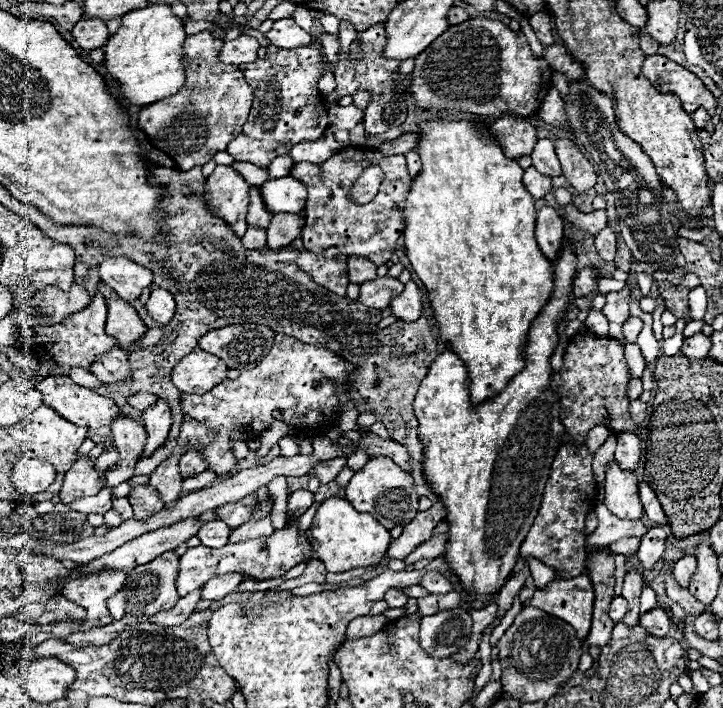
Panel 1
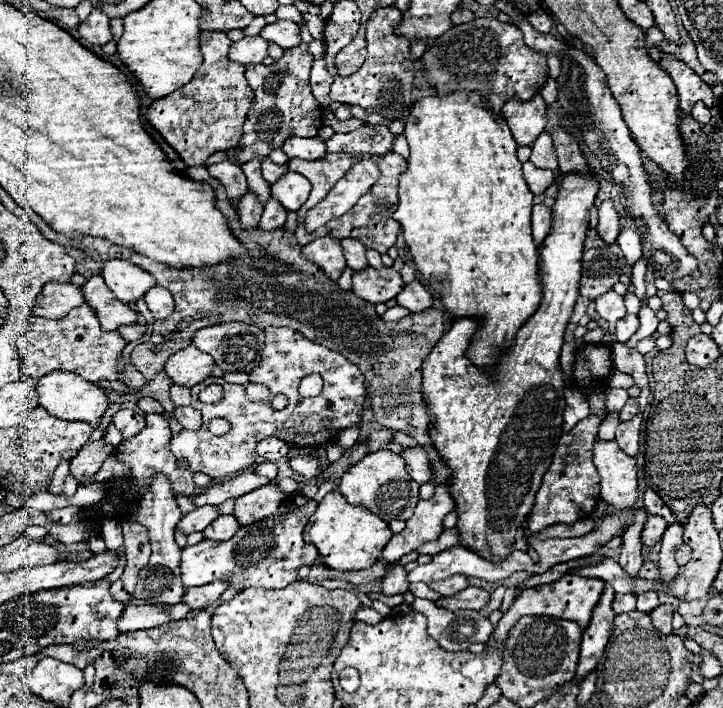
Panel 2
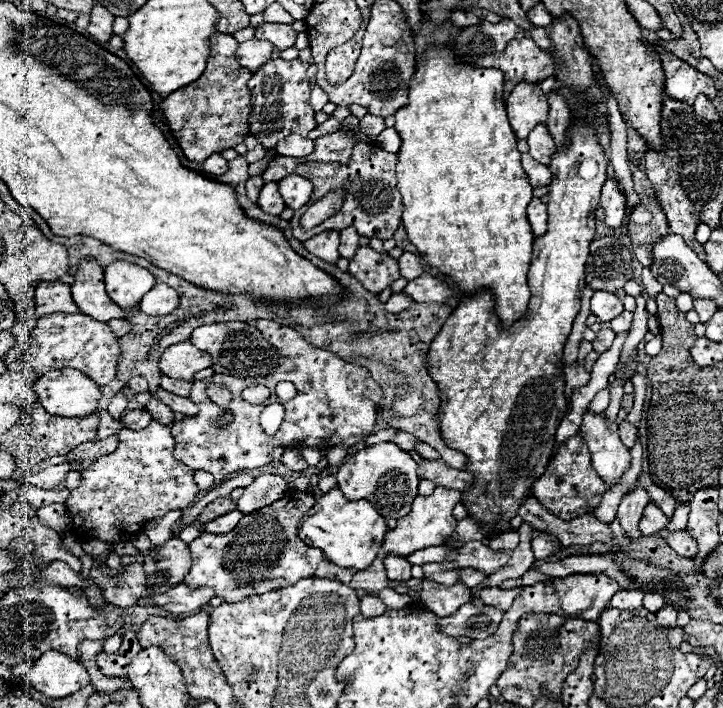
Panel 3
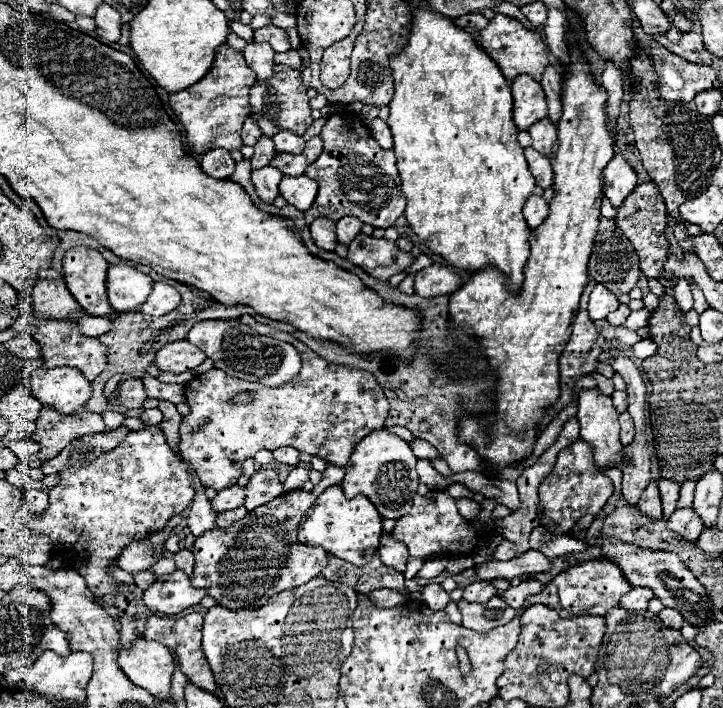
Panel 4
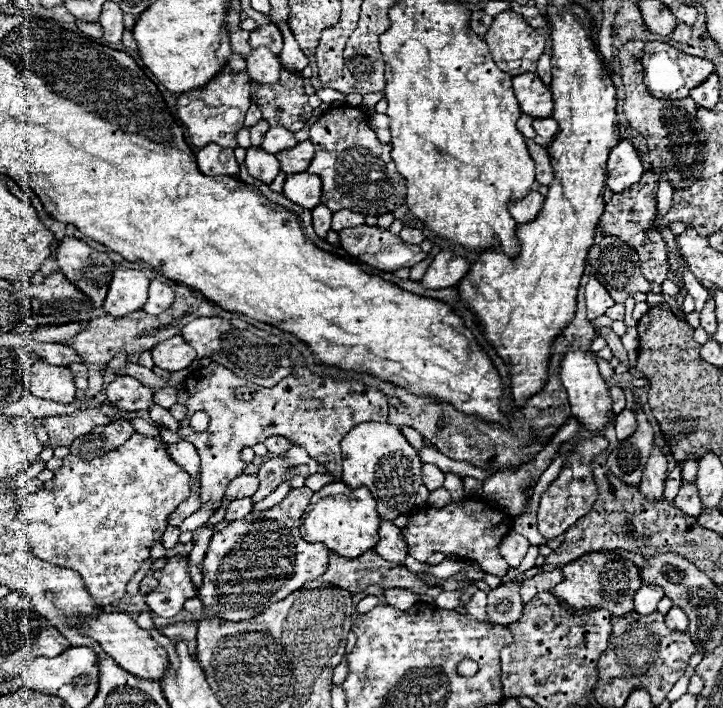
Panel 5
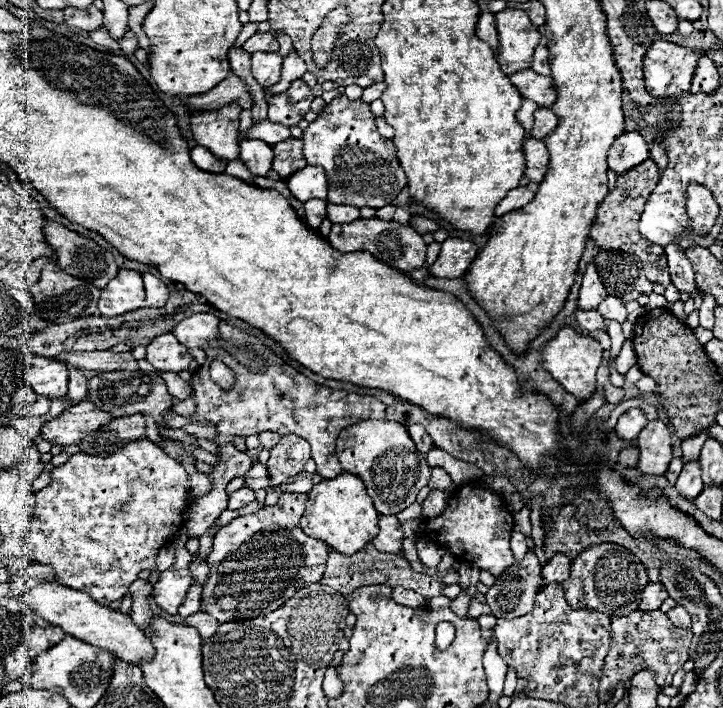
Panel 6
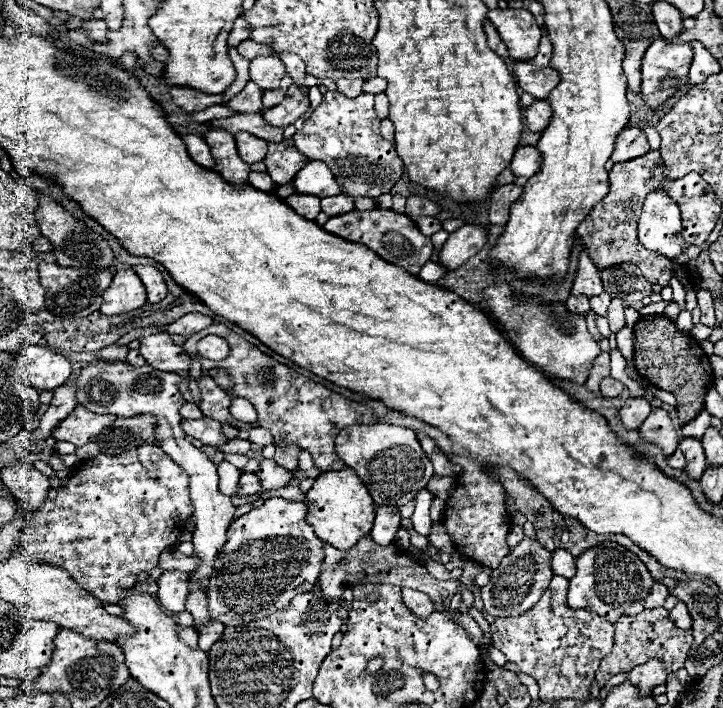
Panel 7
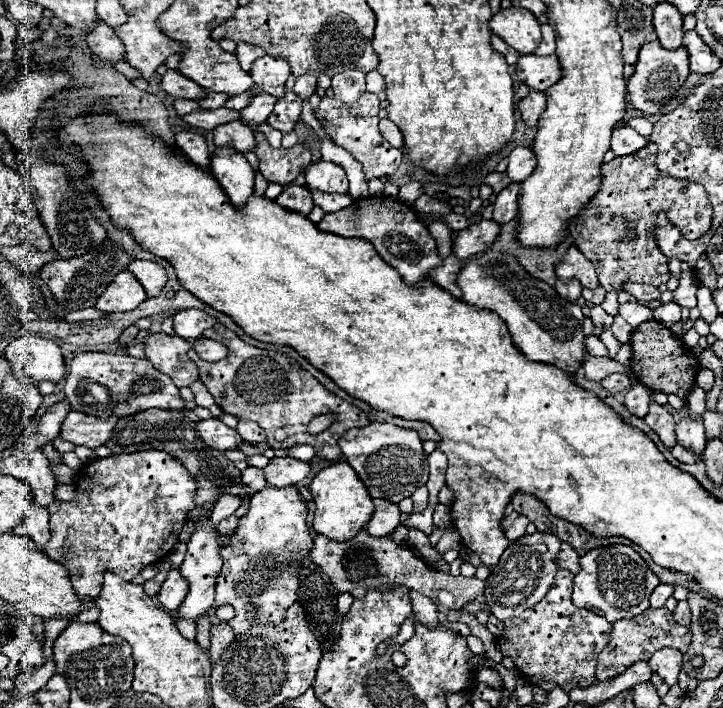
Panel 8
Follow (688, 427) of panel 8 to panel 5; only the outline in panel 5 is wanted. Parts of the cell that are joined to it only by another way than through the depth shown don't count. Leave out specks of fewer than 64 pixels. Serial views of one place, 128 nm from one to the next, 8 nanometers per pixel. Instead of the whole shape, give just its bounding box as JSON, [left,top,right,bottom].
[674,482,702,518]

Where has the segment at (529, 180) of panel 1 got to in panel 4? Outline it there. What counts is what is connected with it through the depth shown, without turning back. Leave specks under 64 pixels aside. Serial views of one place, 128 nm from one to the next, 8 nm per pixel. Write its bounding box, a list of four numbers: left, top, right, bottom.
[526,146,552,188]

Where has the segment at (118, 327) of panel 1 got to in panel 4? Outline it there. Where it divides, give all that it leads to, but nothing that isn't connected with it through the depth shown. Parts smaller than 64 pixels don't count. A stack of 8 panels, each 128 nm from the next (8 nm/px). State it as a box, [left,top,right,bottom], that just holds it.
[62,246,112,316]

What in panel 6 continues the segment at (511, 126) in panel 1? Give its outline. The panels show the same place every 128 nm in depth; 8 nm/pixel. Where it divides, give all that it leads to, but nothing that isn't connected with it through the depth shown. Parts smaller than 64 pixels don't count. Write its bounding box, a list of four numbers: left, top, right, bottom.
[510,70,556,108]

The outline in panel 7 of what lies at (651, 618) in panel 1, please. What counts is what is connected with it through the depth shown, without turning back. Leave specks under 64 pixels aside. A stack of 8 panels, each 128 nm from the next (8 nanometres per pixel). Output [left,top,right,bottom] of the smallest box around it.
[670,602,692,630]

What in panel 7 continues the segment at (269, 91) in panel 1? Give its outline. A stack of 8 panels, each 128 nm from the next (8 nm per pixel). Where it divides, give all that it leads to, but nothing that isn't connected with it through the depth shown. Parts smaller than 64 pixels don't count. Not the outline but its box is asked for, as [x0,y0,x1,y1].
[264,84,310,128]

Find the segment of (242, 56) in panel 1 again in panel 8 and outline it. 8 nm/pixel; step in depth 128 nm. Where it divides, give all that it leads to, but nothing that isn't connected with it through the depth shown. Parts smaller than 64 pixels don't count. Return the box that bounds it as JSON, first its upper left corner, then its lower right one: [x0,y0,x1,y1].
[250,56,290,98]

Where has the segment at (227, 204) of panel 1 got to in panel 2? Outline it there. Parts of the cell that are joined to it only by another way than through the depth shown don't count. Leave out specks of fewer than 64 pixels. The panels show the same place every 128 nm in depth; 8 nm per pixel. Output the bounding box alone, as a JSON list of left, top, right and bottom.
[206,160,248,202]

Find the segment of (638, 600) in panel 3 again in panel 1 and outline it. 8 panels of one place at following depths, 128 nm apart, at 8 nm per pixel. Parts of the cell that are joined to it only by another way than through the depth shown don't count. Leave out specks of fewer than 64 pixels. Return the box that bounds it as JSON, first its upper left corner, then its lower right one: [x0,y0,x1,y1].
[610,596,628,622]

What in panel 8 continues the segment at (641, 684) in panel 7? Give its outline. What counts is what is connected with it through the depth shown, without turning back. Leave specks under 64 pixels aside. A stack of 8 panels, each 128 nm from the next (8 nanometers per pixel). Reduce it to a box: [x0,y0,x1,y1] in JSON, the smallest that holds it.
[648,648,682,686]

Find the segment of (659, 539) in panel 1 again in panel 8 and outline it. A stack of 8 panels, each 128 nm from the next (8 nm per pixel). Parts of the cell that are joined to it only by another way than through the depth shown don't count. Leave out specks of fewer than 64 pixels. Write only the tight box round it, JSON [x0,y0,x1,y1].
[644,402,676,448]

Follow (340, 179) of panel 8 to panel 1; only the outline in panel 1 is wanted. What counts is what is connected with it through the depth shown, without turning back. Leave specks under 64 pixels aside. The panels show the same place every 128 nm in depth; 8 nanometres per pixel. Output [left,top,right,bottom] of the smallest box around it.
[262,176,306,214]

